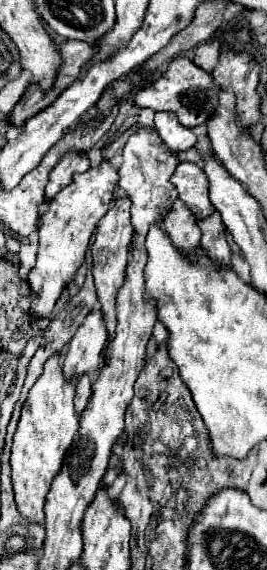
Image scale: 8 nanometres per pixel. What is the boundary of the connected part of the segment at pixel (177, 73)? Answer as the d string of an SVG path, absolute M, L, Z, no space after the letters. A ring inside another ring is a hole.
M175 57L159 79L133 93L133 101L137 107L149 107L153 111L171 111L177 115L181 125L195 127L209 119L209 113L213 113L219 103L219 93L221 89L213 83L213 77L209 73L205 73L185 57Z

